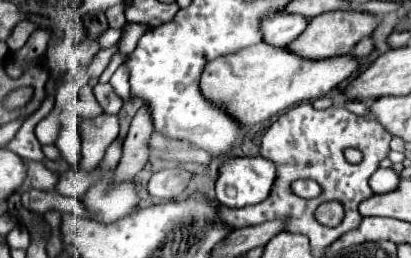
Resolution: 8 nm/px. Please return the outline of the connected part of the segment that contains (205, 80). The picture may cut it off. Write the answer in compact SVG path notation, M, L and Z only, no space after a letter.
M256 43L228 57L208 61L200 75L200 93L210 103L226 111L232 119L236 119L238 125L252 127L254 123L266 121L272 115L286 111L296 103L328 95L356 69L358 61L348 55L324 61L308 61L298 59L298 55L292 55L286 49Z

